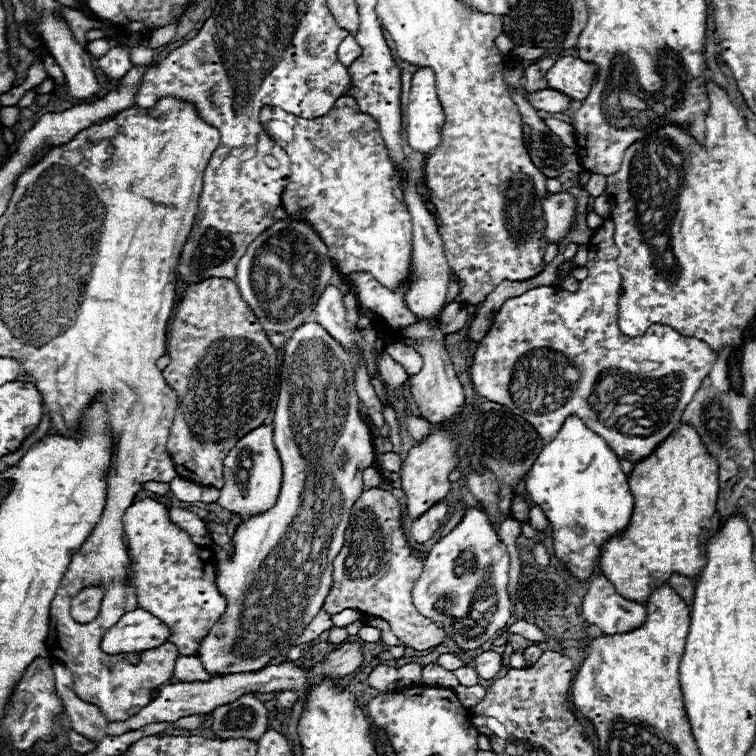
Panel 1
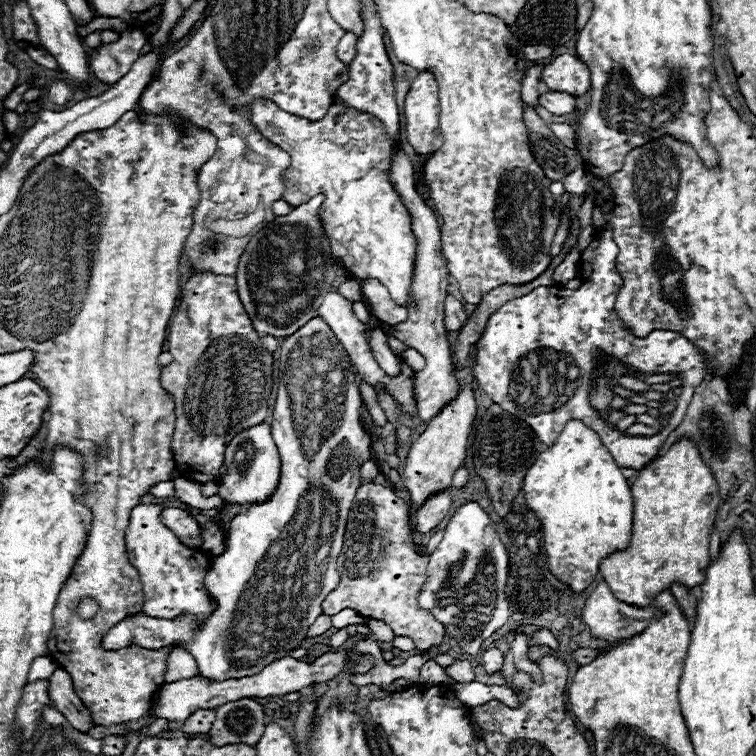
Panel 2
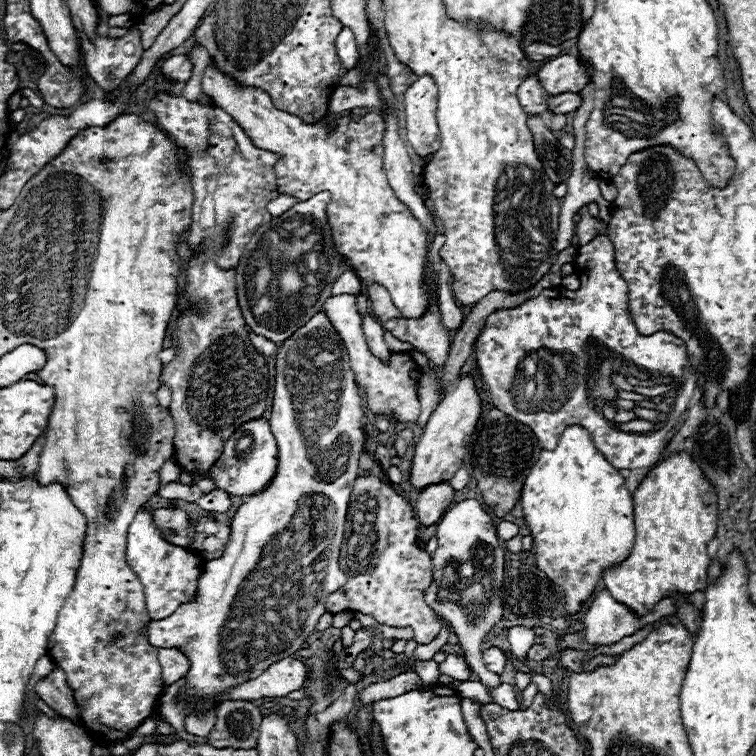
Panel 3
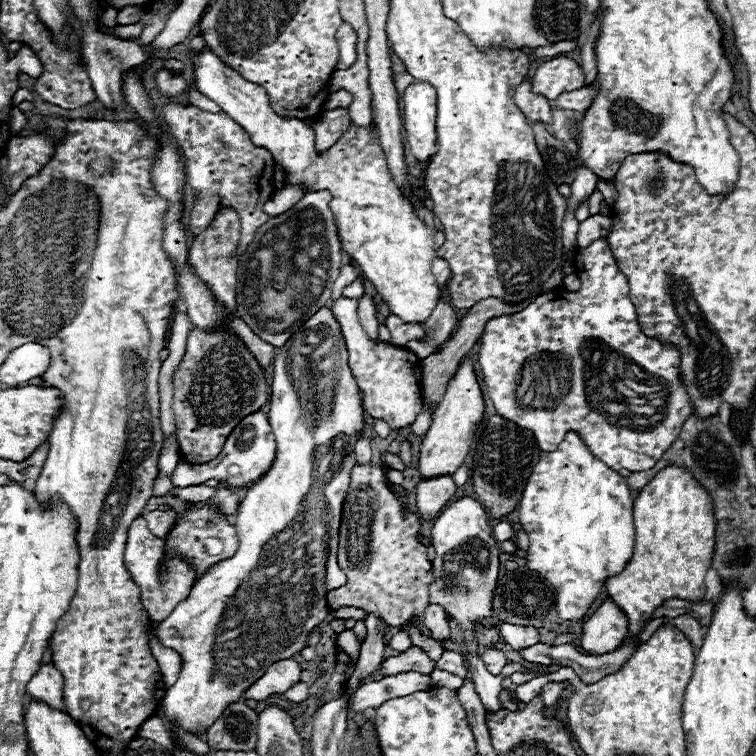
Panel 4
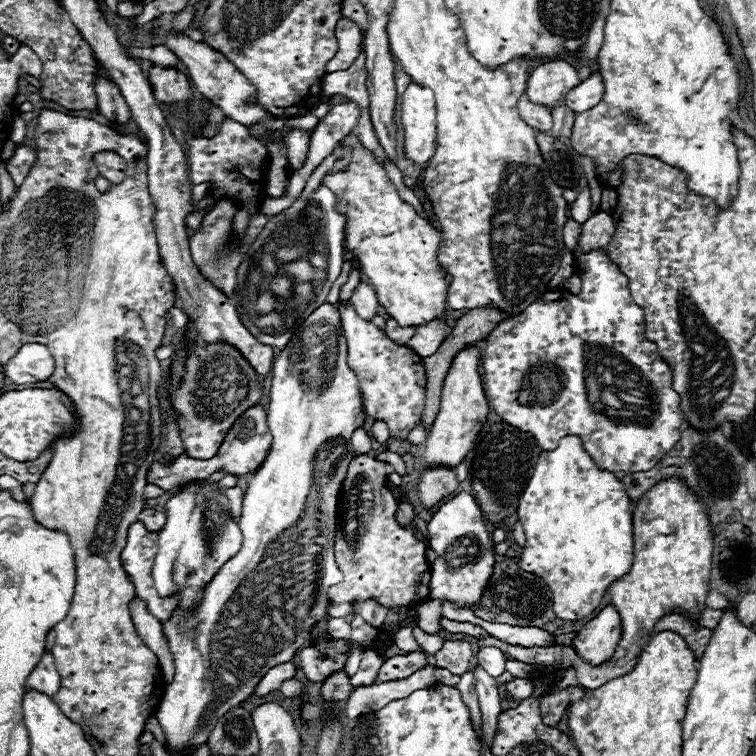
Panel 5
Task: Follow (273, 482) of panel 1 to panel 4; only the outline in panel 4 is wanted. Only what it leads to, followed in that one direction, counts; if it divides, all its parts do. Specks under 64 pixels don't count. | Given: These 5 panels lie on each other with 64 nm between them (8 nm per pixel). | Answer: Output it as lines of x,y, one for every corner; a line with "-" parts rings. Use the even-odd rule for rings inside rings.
256,412
256,414
246,416
234,428
234,432
226,438
224,448
218,454
218,458
214,458
206,464
180,462
172,474
172,486
184,488
184,486
192,486
192,484
204,484
206,480
216,478
218,482
226,480
230,484
230,488
248,488
270,470
274,458
276,458
276,440
274,440
274,434
270,430
268,418
264,412

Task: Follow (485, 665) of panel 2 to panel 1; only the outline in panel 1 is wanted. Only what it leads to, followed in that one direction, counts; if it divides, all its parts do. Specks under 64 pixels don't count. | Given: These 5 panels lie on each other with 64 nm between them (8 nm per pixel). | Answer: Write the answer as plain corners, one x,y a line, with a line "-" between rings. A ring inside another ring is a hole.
494,650
482,652
474,658
474,668
480,678
496,678
502,670
502,656

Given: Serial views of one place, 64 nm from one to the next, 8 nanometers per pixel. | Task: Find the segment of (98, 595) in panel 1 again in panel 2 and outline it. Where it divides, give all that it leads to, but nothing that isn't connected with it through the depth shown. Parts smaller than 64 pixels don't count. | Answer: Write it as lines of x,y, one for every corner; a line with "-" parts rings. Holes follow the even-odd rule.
84,598
84,600
76,606
76,612
78,612
78,616
82,616
82,620
90,620
90,618
96,616
98,604
96,604
94,598

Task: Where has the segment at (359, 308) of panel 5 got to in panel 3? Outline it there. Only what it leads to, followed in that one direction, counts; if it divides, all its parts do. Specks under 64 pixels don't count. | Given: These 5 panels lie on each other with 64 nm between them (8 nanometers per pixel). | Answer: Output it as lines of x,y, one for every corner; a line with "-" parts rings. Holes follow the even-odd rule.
366,314
366,316
362,318
362,328
364,328
368,346
370,346
370,350
374,352
374,356
378,356
378,360
388,360
390,350
388,350
388,346
386,346
386,342
384,342
384,328
380,326
380,322
378,322
374,316

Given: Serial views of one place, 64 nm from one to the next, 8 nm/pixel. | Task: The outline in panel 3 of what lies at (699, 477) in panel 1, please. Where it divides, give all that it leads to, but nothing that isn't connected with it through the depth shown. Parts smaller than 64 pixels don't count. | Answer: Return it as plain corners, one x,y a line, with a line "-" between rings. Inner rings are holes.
674,452
672,456
664,458
642,478
642,482
634,490
636,538
634,538
632,552
626,560
622,560
620,564
614,564
616,568
610,568
608,572
604,572
602,580
606,590
618,602
634,610
638,616
644,616
646,612
650,612
650,608
654,608
656,602
670,596
672,592
692,594
706,588
708,564
710,564
706,548
716,534
716,520
718,520
718,508
716,508
718,498
708,494
714,494
714,486
710,484
710,480
704,478
700,466
692,460
688,452

